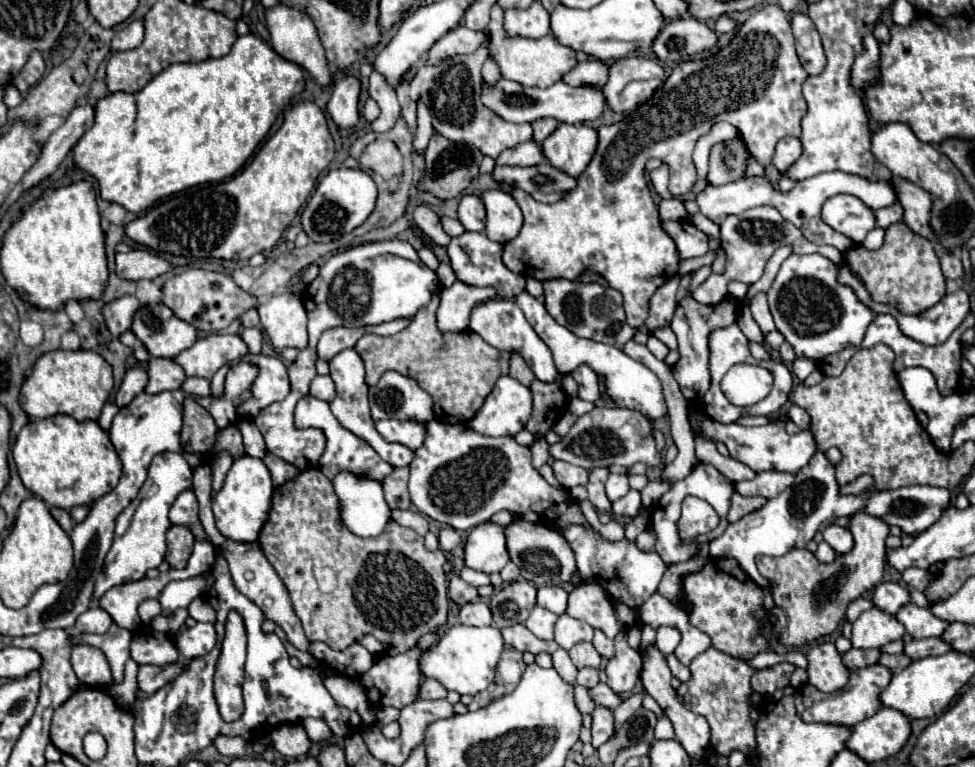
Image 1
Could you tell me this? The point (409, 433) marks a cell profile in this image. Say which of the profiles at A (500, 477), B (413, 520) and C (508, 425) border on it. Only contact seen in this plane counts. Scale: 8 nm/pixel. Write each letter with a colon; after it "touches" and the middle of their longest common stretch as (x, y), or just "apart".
A: touches (424, 438)
B: apart
C: apart

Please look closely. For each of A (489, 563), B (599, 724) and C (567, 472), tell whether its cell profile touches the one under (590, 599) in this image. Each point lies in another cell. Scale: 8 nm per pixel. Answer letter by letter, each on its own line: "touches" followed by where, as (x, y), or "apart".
A: apart
B: apart
C: apart

